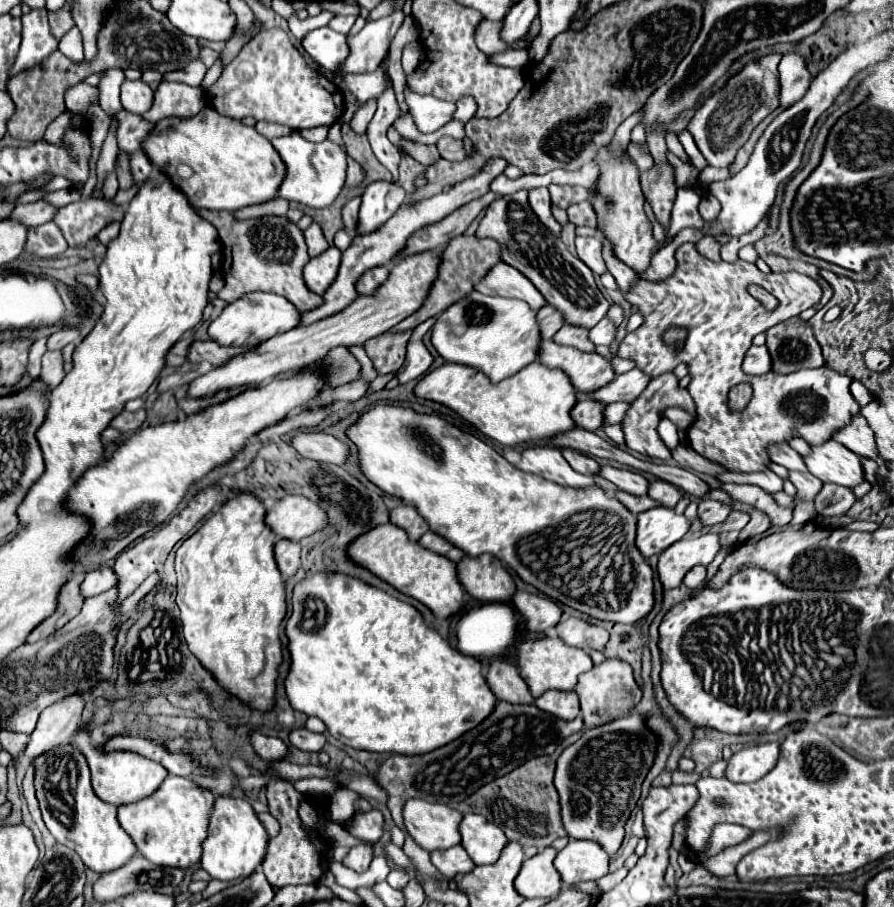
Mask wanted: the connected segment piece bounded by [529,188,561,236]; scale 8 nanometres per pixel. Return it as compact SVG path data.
M535 188L529 192L529 204L533 208L533 212L537 214L537 218L549 228L553 230L557 236L561 232L561 226L559 222L553 218L551 214L551 200L549 200L549 192L545 188Z

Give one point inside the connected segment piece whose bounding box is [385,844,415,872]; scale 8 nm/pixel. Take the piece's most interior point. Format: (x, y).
(394, 852)

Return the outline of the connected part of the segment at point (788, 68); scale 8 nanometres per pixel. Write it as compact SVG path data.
M797 52L783 54L783 60L779 64L779 76L781 76L781 106L789 108L797 100L805 96L811 84L811 74L807 70L805 58Z

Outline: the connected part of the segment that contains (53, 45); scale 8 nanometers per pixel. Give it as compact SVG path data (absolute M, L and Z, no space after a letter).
M45 8L31 10L29 14L25 14L23 16L23 40L19 46L19 54L15 56L15 62L11 66L11 76L39 66L49 54L57 50L57 44L59 42L49 30Z

